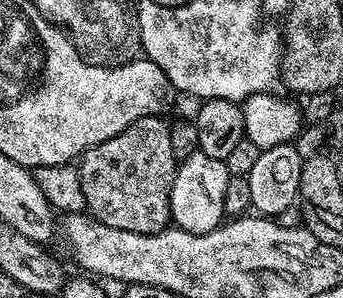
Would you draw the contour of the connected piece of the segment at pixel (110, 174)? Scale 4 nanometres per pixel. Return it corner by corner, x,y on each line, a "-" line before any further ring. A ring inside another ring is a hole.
160,115
138,119
118,135
85,149
79,158
78,172
87,212
97,221
106,223
106,227
135,233
160,233
169,228
172,220
170,191
174,187
178,156
172,146
172,133
164,119

